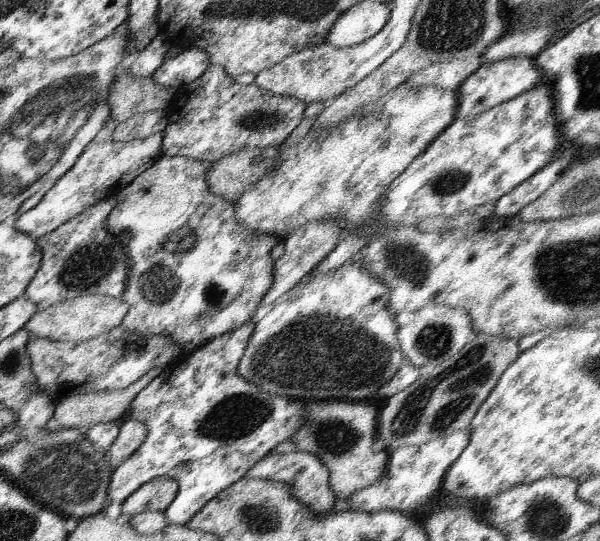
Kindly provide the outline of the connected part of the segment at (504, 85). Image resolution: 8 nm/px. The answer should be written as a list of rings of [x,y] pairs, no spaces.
[[[505,58],[482,63],[472,75],[469,75],[457,88],[457,108],[454,118],[471,118],[473,114],[485,112],[505,100],[511,100],[529,88],[533,88],[539,80],[540,70],[536,67],[533,58]]]

